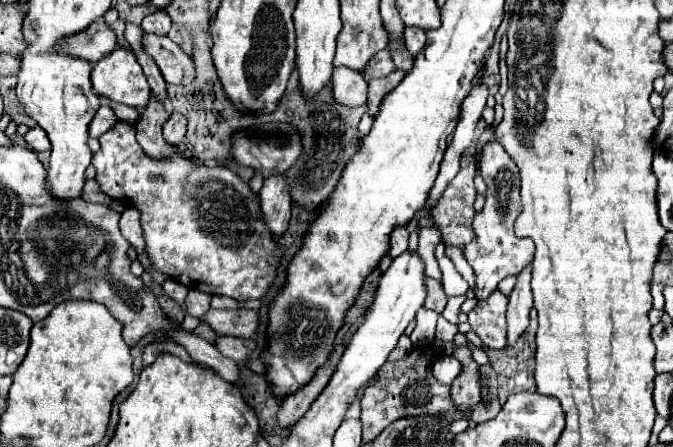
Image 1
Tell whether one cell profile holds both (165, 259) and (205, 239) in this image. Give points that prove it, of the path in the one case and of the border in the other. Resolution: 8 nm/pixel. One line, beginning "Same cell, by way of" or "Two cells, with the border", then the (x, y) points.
Same cell, by way of (183, 250)

